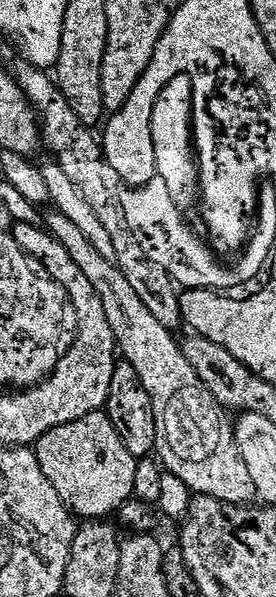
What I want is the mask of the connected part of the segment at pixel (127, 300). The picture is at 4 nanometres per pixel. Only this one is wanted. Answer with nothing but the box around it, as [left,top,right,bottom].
[43,211,222,453]

